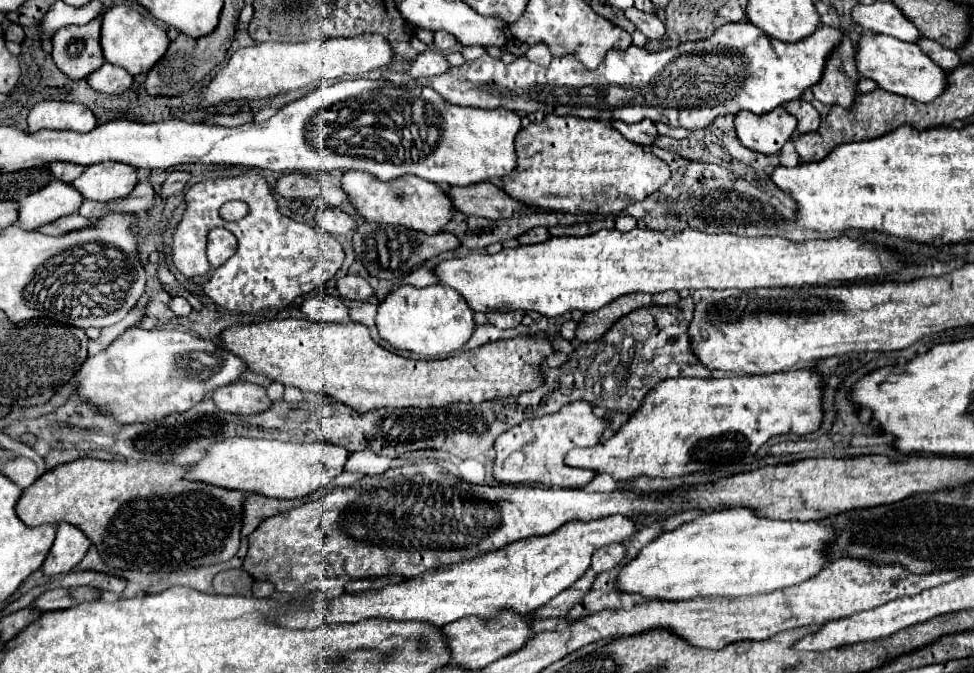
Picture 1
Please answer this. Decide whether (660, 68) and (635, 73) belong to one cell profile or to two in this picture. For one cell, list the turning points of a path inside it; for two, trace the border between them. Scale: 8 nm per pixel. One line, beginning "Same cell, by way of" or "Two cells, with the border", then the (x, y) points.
Same cell, by way of (647, 70)

